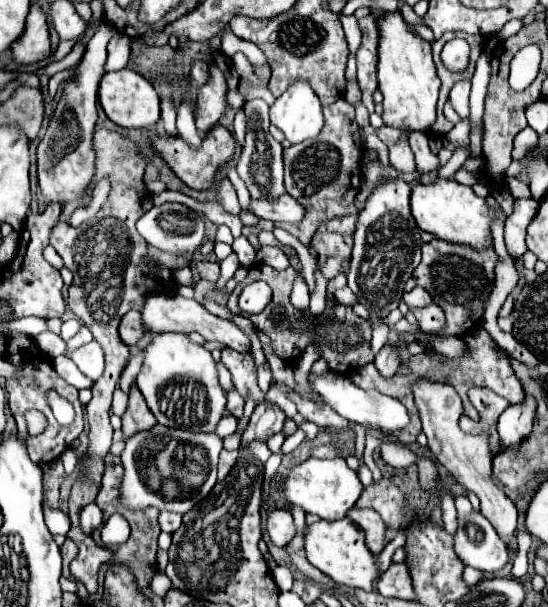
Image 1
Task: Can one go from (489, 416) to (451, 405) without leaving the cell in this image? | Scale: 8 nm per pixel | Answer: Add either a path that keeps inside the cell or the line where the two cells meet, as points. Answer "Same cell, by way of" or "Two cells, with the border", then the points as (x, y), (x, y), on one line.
Two cells, with the border (464, 417), (459, 419), (459, 427), (465, 433), (470, 433), (471, 435), (486, 434), (489, 438), (489, 449), (494, 458)

